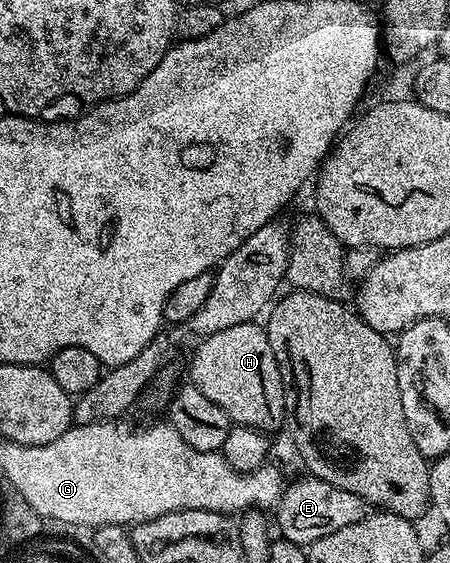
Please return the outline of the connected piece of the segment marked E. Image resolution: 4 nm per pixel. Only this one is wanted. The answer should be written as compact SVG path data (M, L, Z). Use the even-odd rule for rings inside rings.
M303 474L300 480L286 485L279 498L279 533L284 540L294 544L310 546L317 538L325 538L325 534L333 534L344 526L353 526L353 522L361 522L369 514L369 505L365 498L357 498L357 494L349 494L349 490L341 490L333 483L325 482L317 476Z

